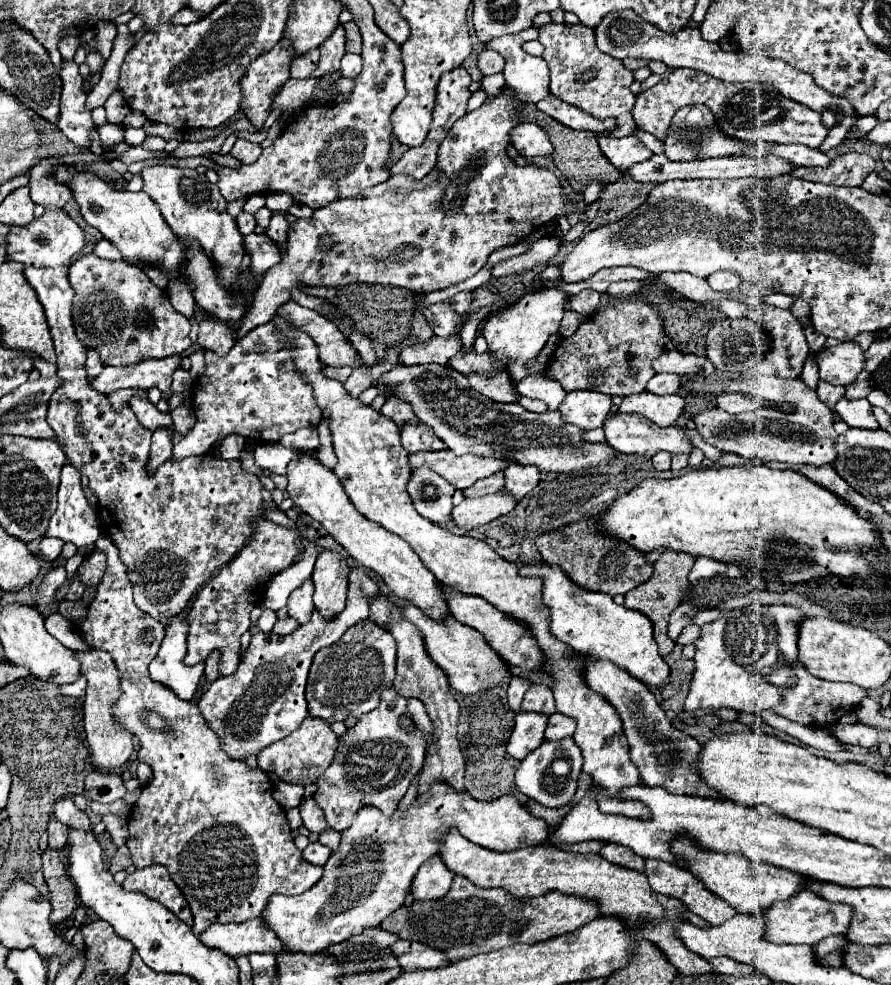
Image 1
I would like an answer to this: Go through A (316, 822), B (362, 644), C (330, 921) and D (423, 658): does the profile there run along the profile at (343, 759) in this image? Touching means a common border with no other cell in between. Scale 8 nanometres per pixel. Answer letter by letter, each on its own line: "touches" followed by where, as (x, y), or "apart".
A: touches (322, 811)
B: touches (377, 705)
C: touches (369, 806)
D: touches (399, 693)

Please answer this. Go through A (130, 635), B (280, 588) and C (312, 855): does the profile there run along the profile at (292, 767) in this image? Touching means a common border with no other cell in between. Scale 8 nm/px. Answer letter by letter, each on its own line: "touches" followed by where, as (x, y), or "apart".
A: touches (263, 771)
B: apart
C: apart

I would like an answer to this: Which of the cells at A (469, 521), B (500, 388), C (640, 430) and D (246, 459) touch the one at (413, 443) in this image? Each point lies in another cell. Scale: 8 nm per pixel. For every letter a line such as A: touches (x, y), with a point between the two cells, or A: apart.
A: apart
B: apart
C: apart
D: apart

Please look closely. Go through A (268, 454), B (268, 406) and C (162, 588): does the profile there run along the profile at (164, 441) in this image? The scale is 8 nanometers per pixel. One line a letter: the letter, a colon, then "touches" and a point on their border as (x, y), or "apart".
A: apart
B: touches (171, 451)
C: touches (147, 458)

